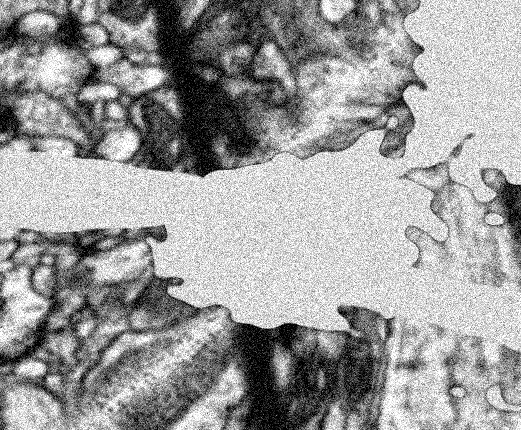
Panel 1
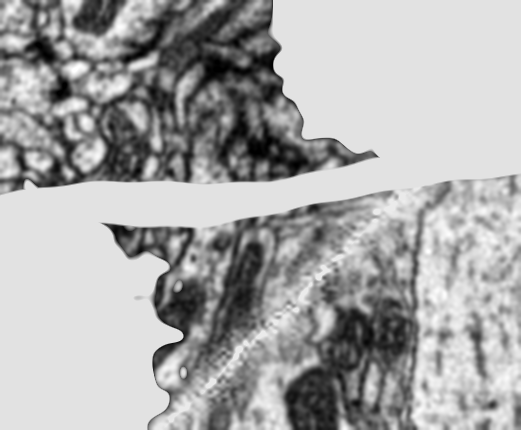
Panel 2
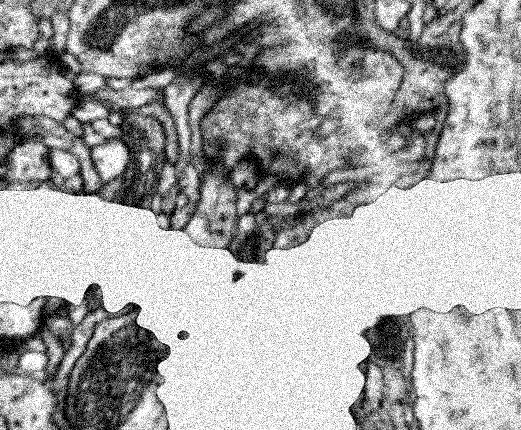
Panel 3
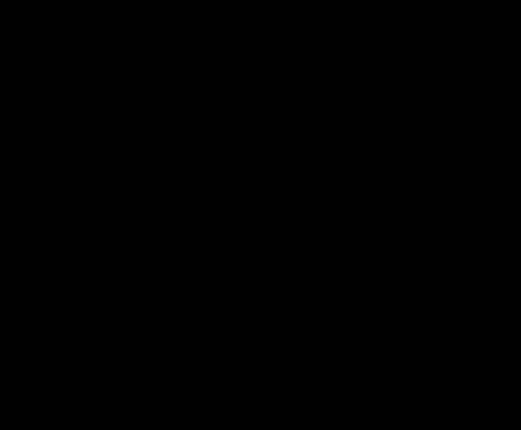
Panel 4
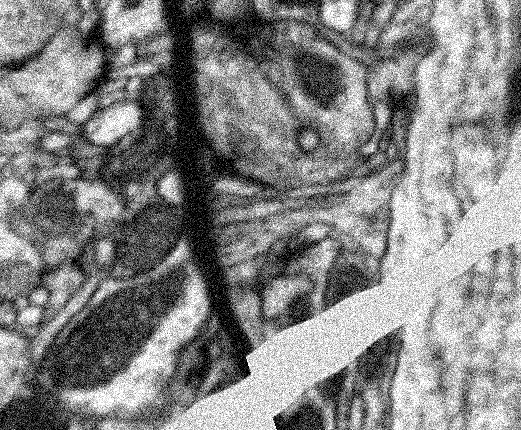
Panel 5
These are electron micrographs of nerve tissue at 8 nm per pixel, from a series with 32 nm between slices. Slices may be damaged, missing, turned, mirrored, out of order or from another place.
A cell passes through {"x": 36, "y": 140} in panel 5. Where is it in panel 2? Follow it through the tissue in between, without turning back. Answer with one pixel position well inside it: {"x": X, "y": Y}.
{"x": 2, "y": 164}

